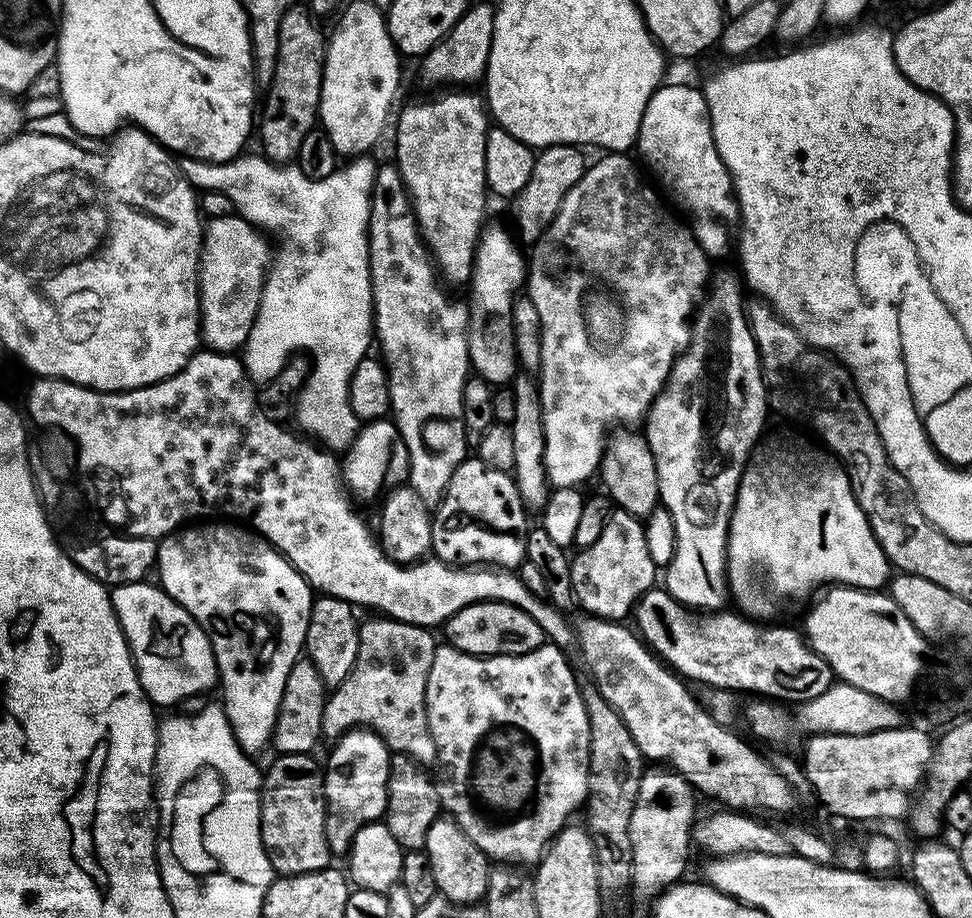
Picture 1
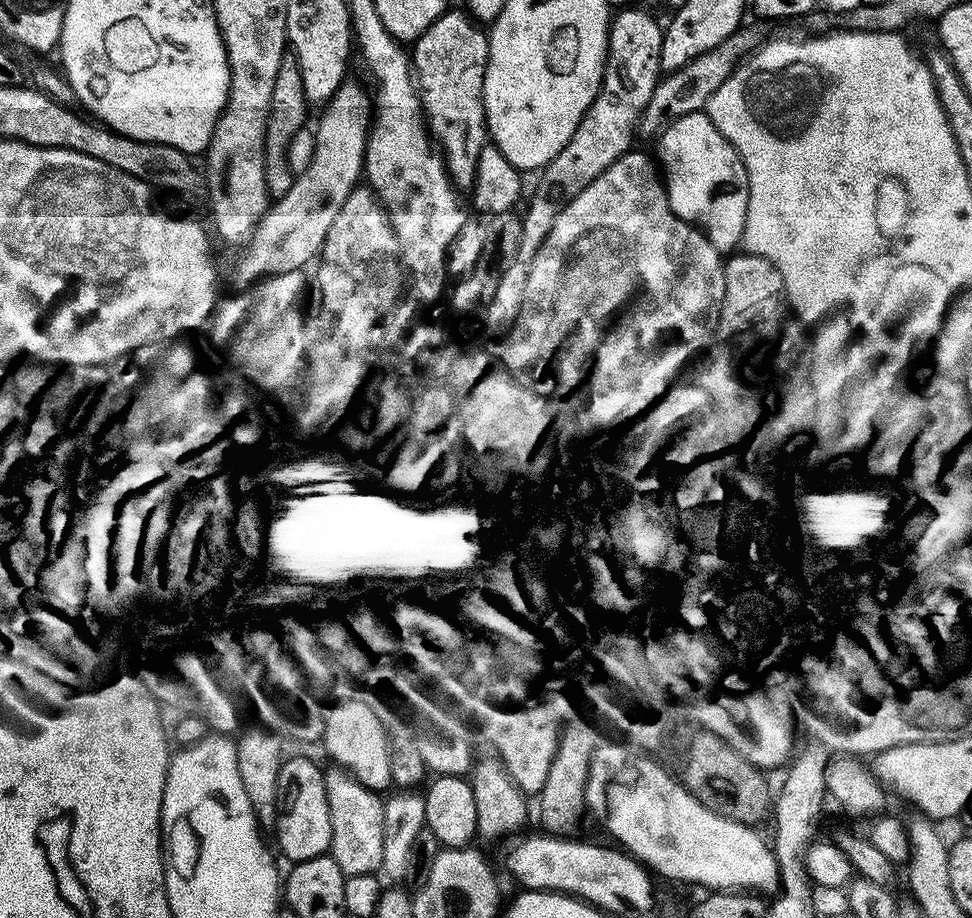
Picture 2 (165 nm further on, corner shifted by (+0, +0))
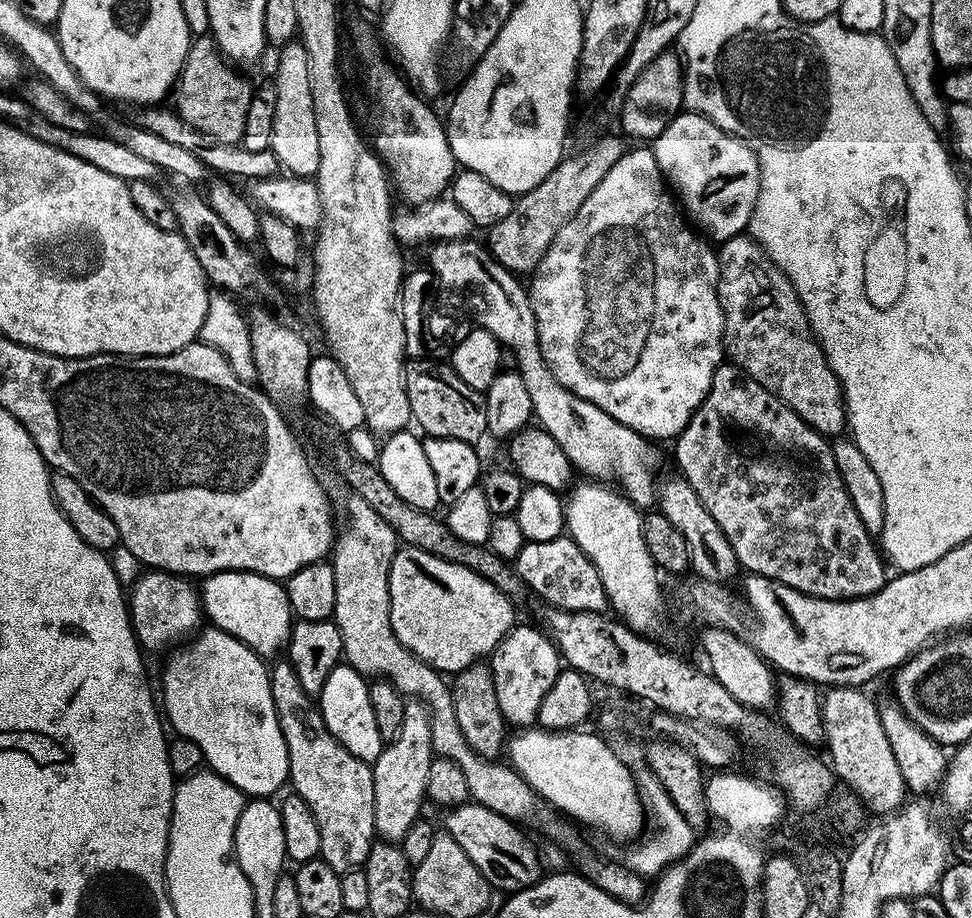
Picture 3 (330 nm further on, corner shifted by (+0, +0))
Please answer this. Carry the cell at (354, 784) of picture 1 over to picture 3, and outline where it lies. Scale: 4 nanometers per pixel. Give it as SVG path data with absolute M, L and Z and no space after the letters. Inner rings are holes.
M341 662L336 665L336 669L330 674L330 678L326 678L326 686L322 686L322 690L318 694L318 707L322 718L326 722L326 726L330 730L330 734L334 734L342 742L342 746L346 750L350 750L350 754L354 754L360 760L367 760L369 762L375 761L380 752L383 751L386 740L380 737L382 733L382 724L378 719L378 712L376 716L376 708L372 705L372 696L368 693L369 682L363 675L357 672L347 662Z

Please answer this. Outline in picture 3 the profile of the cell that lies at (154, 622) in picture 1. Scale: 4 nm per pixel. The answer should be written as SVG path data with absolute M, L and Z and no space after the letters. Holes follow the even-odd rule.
M215 626L206 628L188 642L193 644L185 643L181 652L173 654L164 672L163 715L170 728L172 723L177 737L194 742L198 750L202 750L205 765L223 780L229 780L245 797L275 797L275 792L289 783L288 751L278 726L274 694L268 677L269 665L237 636L231 636Z

